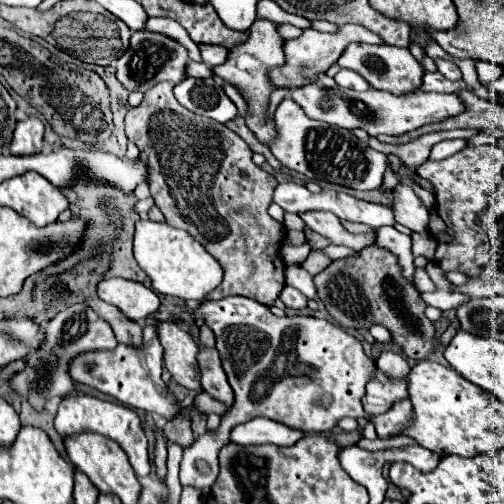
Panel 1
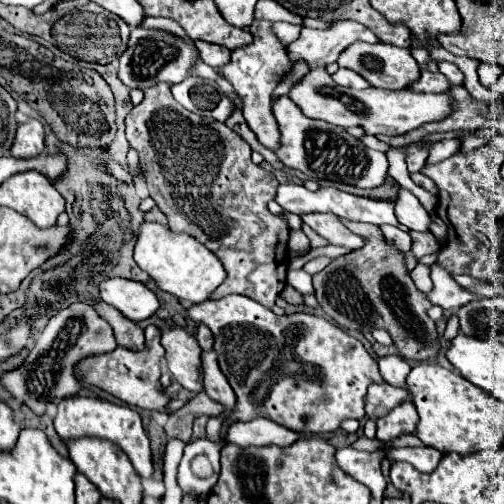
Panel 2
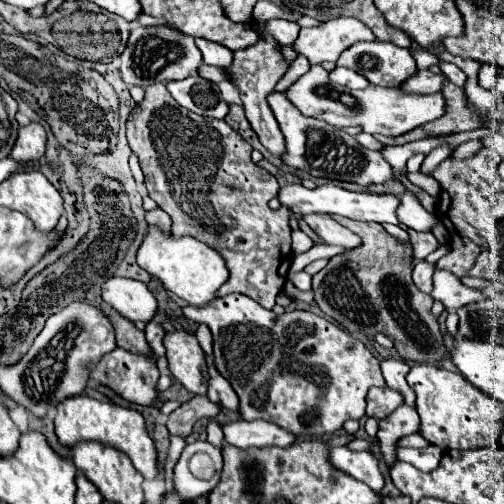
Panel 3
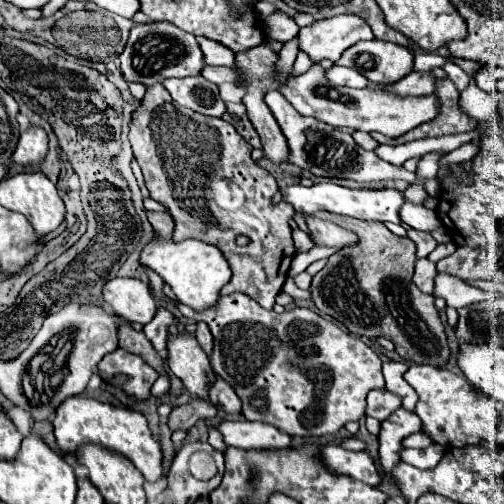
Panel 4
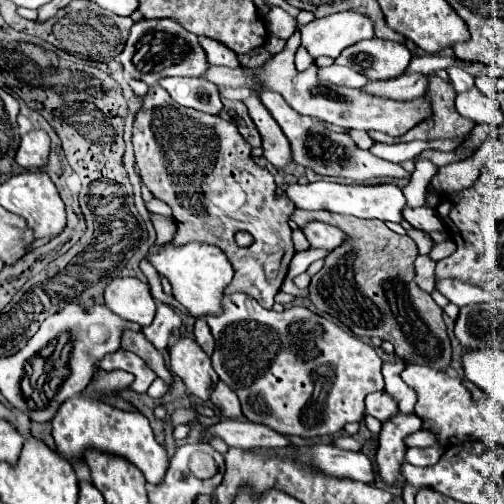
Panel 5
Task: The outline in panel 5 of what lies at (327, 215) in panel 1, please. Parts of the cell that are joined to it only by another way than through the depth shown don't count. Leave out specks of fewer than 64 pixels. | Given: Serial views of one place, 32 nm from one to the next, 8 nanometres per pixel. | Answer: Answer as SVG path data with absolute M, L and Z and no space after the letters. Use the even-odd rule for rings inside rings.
M310 222L302 228L306 240L310 242L310 248L322 248L322 250L332 250L336 244L342 244L344 234L336 226L324 224L324 222Z

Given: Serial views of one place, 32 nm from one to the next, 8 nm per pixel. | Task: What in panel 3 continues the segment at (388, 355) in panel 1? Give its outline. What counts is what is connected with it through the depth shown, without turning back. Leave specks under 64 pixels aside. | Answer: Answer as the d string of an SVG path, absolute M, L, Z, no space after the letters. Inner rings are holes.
M382 360L382 376L386 380L386 386L400 392L404 396L404 404L406 406L414 406L416 404L416 394L412 394L412 388L408 388L408 382L404 380L404 376L408 374L408 364L404 360Z

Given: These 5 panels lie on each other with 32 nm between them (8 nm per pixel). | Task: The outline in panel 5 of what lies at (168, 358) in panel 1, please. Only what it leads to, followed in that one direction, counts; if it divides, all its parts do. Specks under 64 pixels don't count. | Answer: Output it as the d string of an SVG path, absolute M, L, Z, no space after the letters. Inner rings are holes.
M180 338L170 346L170 370L180 376L186 388L202 402L210 400L212 386L218 384L218 376L210 364L210 356L190 338Z

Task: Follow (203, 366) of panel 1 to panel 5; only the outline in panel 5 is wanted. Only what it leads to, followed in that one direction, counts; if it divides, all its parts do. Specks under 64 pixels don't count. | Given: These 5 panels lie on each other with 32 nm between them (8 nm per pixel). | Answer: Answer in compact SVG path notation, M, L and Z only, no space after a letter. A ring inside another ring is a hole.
M222 382L216 384L210 402L222 412L222 416L226 418L242 418L242 410L240 410L240 402L236 398L236 394Z

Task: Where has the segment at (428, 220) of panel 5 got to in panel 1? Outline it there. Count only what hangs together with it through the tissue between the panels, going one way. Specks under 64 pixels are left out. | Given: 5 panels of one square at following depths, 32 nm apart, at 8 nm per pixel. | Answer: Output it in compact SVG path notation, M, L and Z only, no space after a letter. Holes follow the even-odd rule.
M398 184L394 188L394 194L396 194L396 198L394 198L392 208L394 208L396 222L410 228L412 232L426 232L430 214L422 206L420 198L412 192L412 188L408 188L404 184Z

